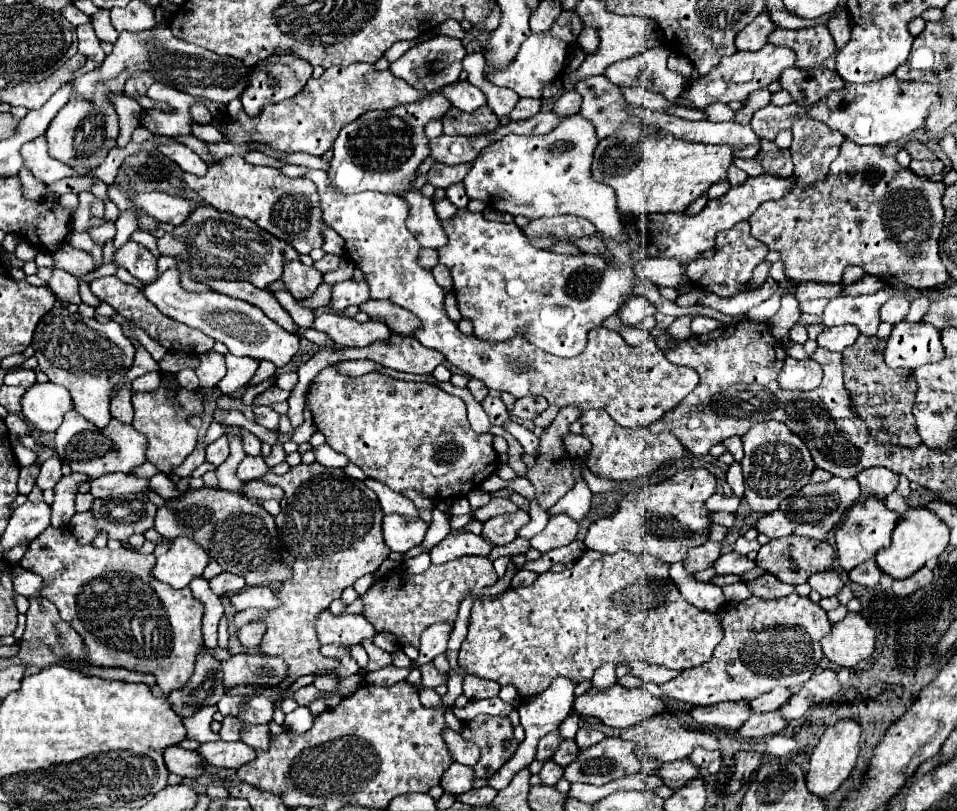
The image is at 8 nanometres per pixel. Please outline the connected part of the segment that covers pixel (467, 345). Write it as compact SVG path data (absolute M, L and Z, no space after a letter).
M307 170L303 178L309 178L317 186L323 220L345 240L347 258L365 274L371 298L391 300L415 314L421 320L421 326L413 332L415 338L423 346L441 352L453 366L471 378L485 382L487 388L511 392L515 398L541 394L549 404L561 408L577 404L581 412L601 408L621 426L643 428L677 408L677 404L697 386L697 372L671 364L657 348L655 338L647 338L641 346L633 348L619 332L595 328L589 332L589 342L581 354L559 358L519 336L509 342L489 344L475 336L461 334L457 324L445 314L445 290L435 282L433 272L419 264L421 244L405 228L409 204L403 198L381 192L341 196L341 192L329 188L323 170Z

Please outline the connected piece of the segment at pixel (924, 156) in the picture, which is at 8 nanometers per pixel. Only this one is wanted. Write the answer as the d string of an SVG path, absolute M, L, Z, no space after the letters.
M909 140L903 148L905 148L905 152L909 152L909 156L913 160L933 160L933 158L937 158L925 144L921 144L917 140Z

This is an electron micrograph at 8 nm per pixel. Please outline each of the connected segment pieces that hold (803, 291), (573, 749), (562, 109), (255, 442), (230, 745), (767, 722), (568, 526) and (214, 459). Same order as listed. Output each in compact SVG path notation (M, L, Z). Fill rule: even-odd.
M805 282L795 292L795 298L799 302L815 300L815 298L837 298L841 296L843 286L841 284L817 284L817 282Z
M563 740L559 744L559 748L555 750L551 760L555 760L559 766L567 766L567 764L571 764L577 758L577 752L579 752L579 748L577 748L575 740Z
M569 90L569 92L563 92L563 96L555 102L553 112L561 116L573 116L579 112L579 106L581 106L581 94L577 94L575 90Z
M241 429L241 432L238 434L241 436L241 441L243 444L243 449L245 453L250 456L259 456L261 455L261 441L251 432Z
M205 742L199 746L199 754L217 768L239 768L255 758L255 750L243 742Z
M777 712L773 714L751 714L749 720L739 728L739 734L743 738L761 738L769 734L777 734L787 726L787 720L783 720Z
M557 514L549 518L549 524L543 532L533 536L529 540L529 546L539 552L549 552L557 546L567 546L575 540L577 534L577 522L565 514Z
M221 436L221 438L217 438L215 442L211 442L209 446L207 446L207 462L211 462L213 466L219 466L219 464L223 464L225 460L227 460L227 456L229 456L229 442L227 442L227 436Z

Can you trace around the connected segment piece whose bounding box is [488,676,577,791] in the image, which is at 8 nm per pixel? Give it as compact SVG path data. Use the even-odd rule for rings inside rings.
M559 676L559 678L555 678L555 680L551 682L551 686L549 686L545 692L541 692L541 694L537 694L537 696L533 696L533 698L527 698L525 702L519 704L517 712L519 712L519 716L521 716L521 726L523 726L523 730L525 730L525 740L519 744L513 758L488 779L489 786L497 791L502 790L511 782L511 778L513 778L519 770L527 768L527 766L533 762L539 738L543 738L543 736L549 734L549 732L555 732L555 730L559 728L559 724L561 724L561 722L567 718L567 714L571 712L573 700L575 700L575 686L577 686L577 684L575 684L573 680L569 680L569 678L565 678L565 676Z

